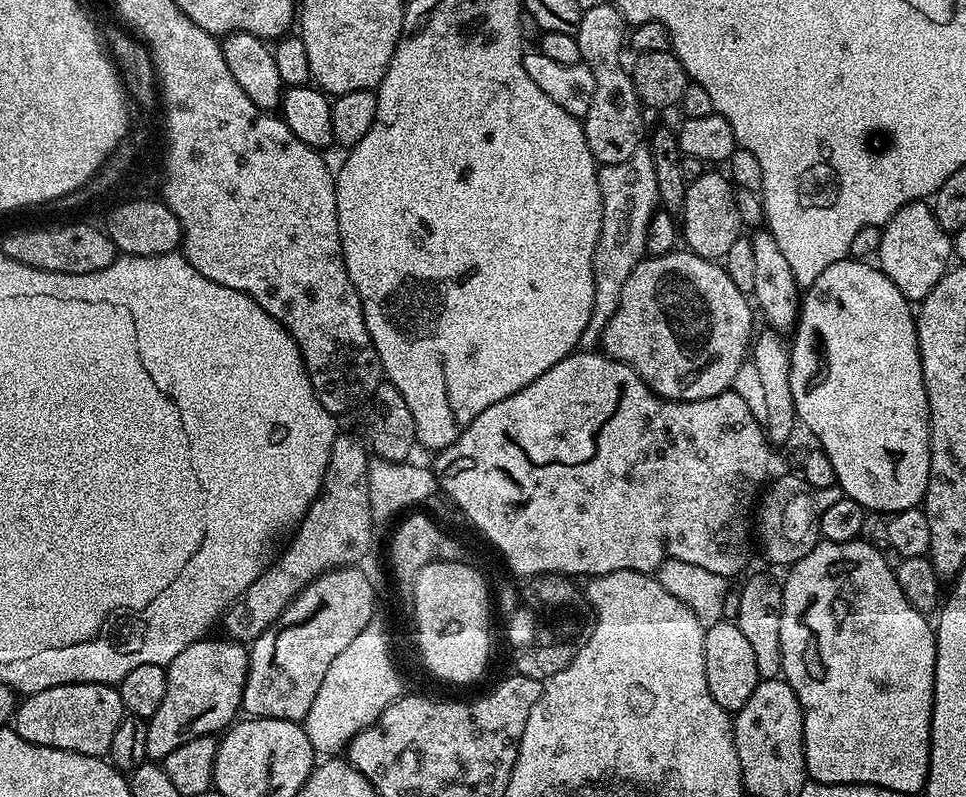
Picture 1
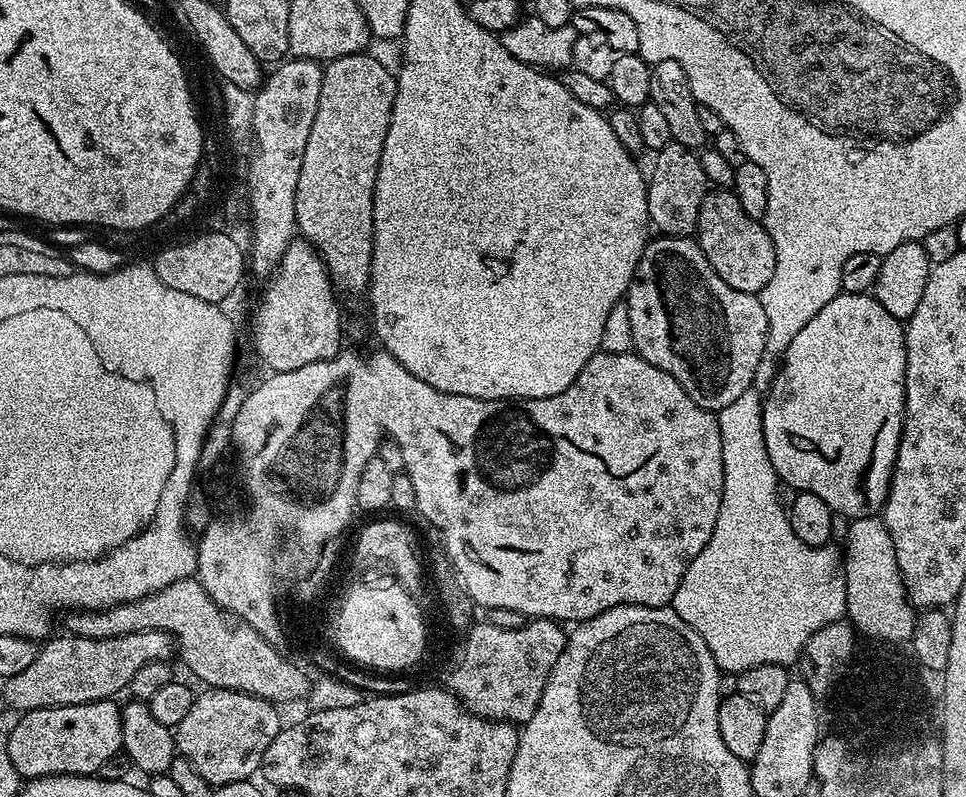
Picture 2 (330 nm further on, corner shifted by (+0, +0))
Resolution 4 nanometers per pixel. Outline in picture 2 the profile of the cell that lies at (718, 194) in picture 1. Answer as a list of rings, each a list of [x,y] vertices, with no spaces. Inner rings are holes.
[[[665,143],[666,146],[656,156],[656,165],[648,181],[648,219],[657,233],[665,236],[691,237],[698,226],[698,214],[704,197],[710,191],[706,174],[702,170],[699,155],[693,149]]]

